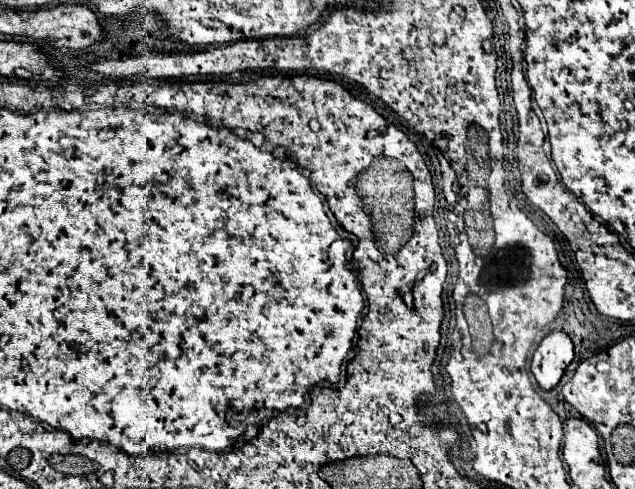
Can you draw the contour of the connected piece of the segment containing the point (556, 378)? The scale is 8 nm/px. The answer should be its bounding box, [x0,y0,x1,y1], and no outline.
[531,333,573,391]

